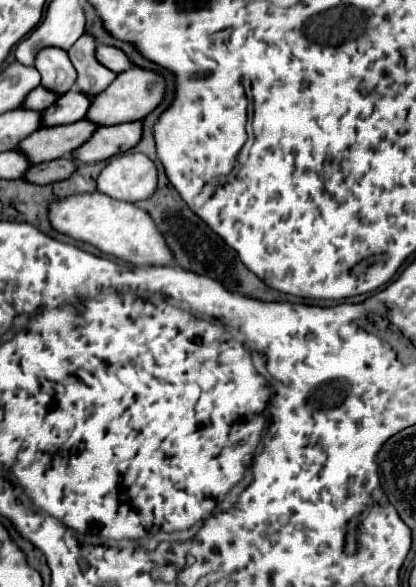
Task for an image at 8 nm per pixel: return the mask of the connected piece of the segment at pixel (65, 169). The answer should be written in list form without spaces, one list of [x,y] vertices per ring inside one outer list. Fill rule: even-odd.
[[[62,157],[56,161],[48,161],[48,163],[40,163],[30,167],[30,171],[26,173],[24,179],[38,183],[38,185],[48,185],[54,181],[62,181],[66,177],[70,177],[76,171],[76,161],[72,157]]]

